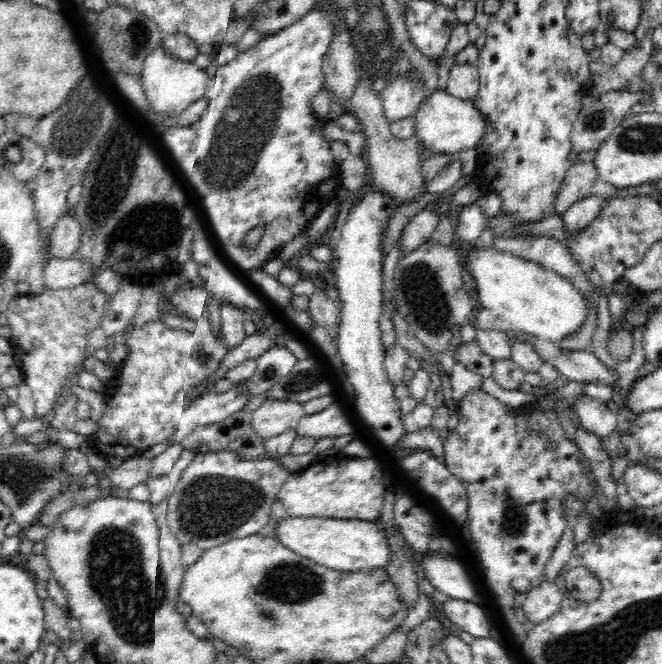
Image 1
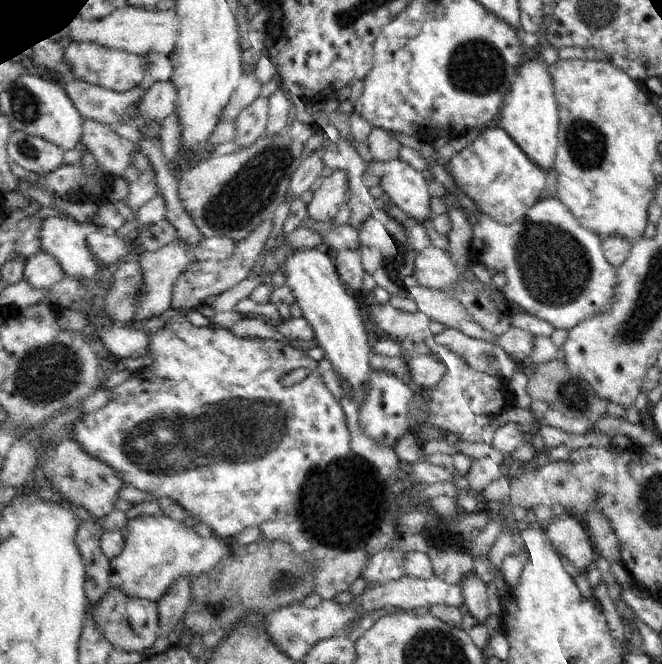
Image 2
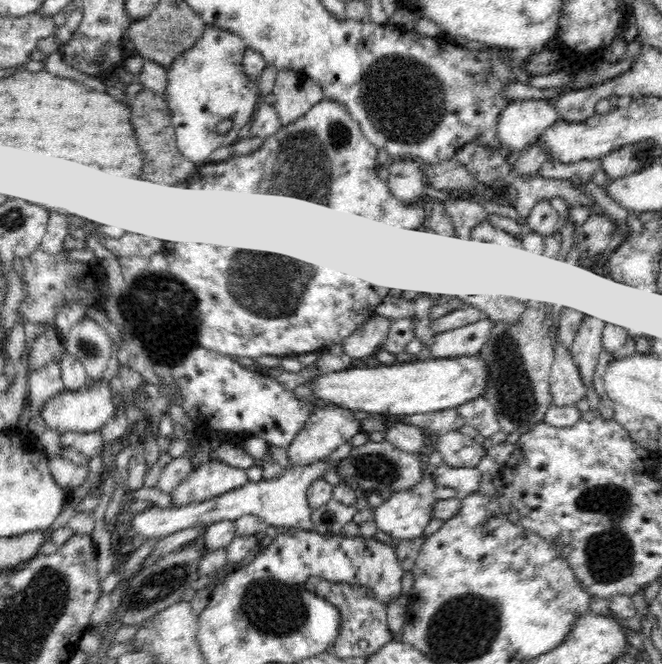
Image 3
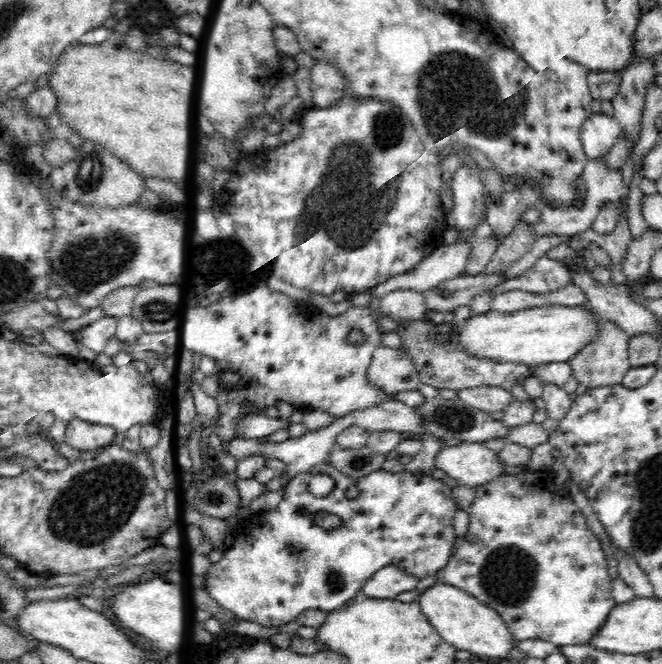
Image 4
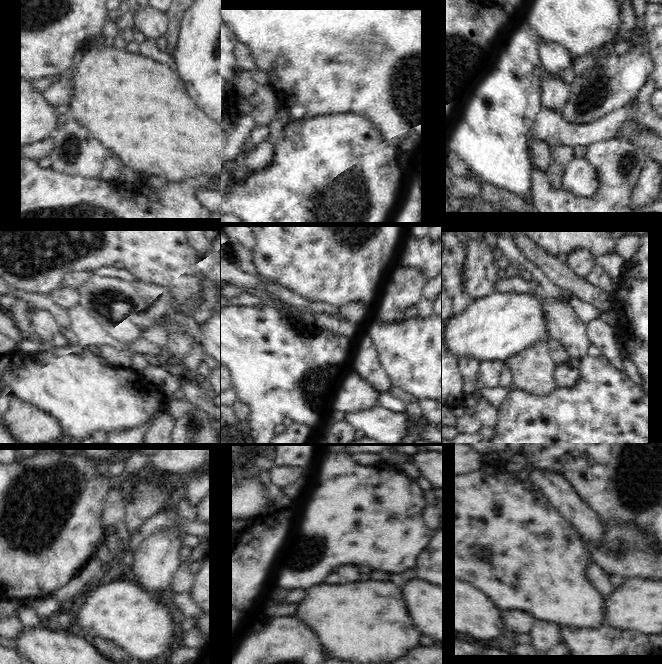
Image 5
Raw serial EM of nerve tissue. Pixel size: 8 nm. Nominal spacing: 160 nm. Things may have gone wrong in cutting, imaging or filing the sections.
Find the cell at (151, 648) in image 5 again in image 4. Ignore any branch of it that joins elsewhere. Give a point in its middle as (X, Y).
(167, 613)

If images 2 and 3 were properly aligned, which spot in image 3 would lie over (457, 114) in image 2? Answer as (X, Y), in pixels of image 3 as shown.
(422, 599)

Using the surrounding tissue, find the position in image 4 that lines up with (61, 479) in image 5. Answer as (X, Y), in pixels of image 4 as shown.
(114, 481)

